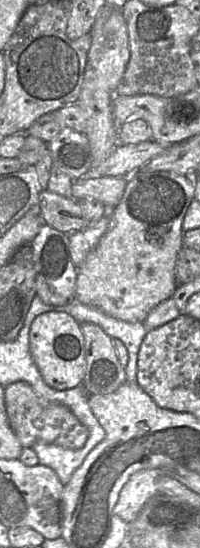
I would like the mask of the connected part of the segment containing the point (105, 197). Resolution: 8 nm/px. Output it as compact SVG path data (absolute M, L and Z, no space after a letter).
M86 176L75 180L70 195L73 199L92 197L104 205L116 206L124 193L128 177Z

